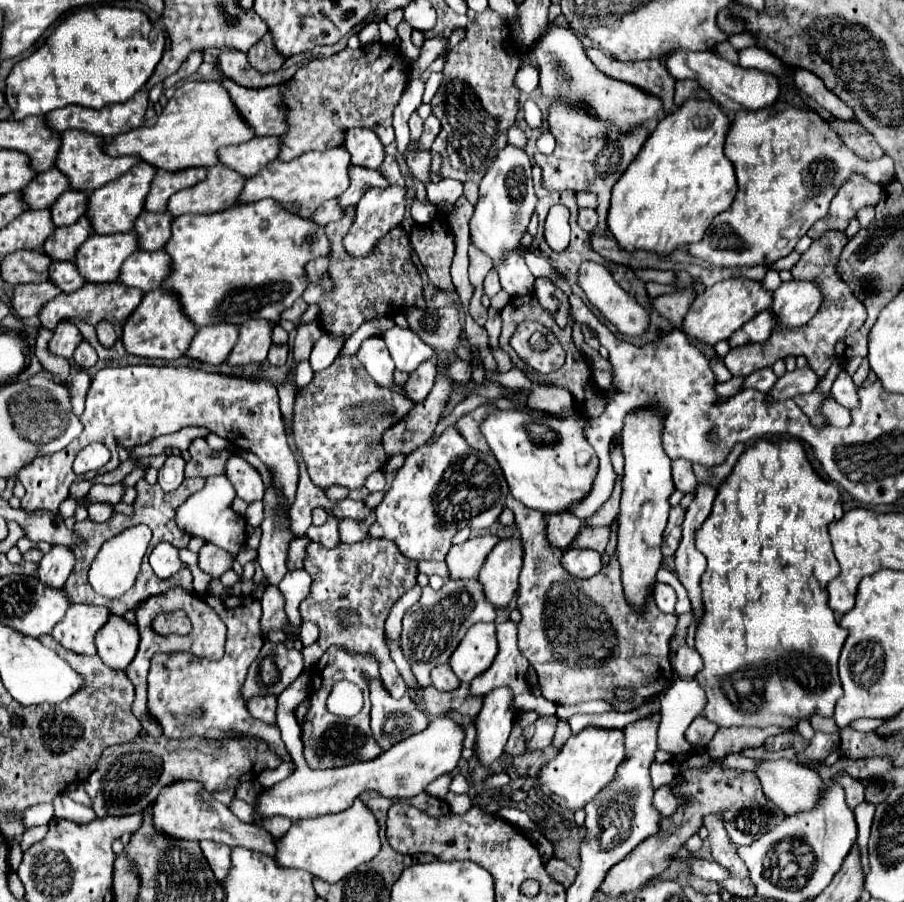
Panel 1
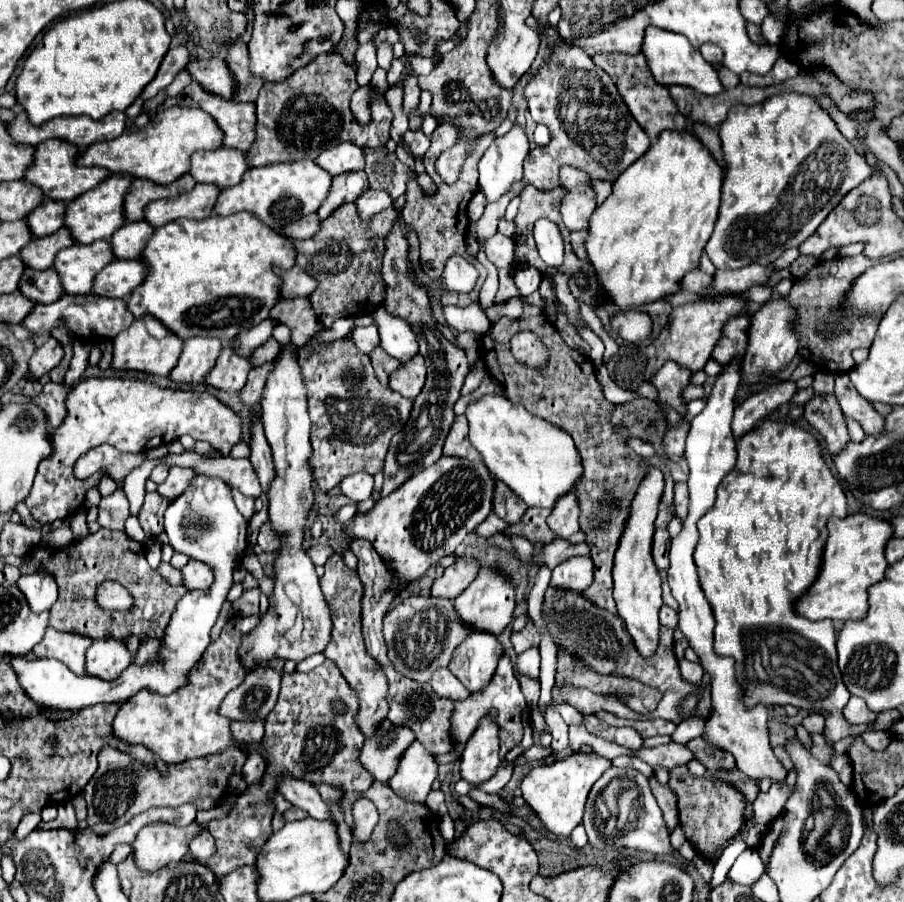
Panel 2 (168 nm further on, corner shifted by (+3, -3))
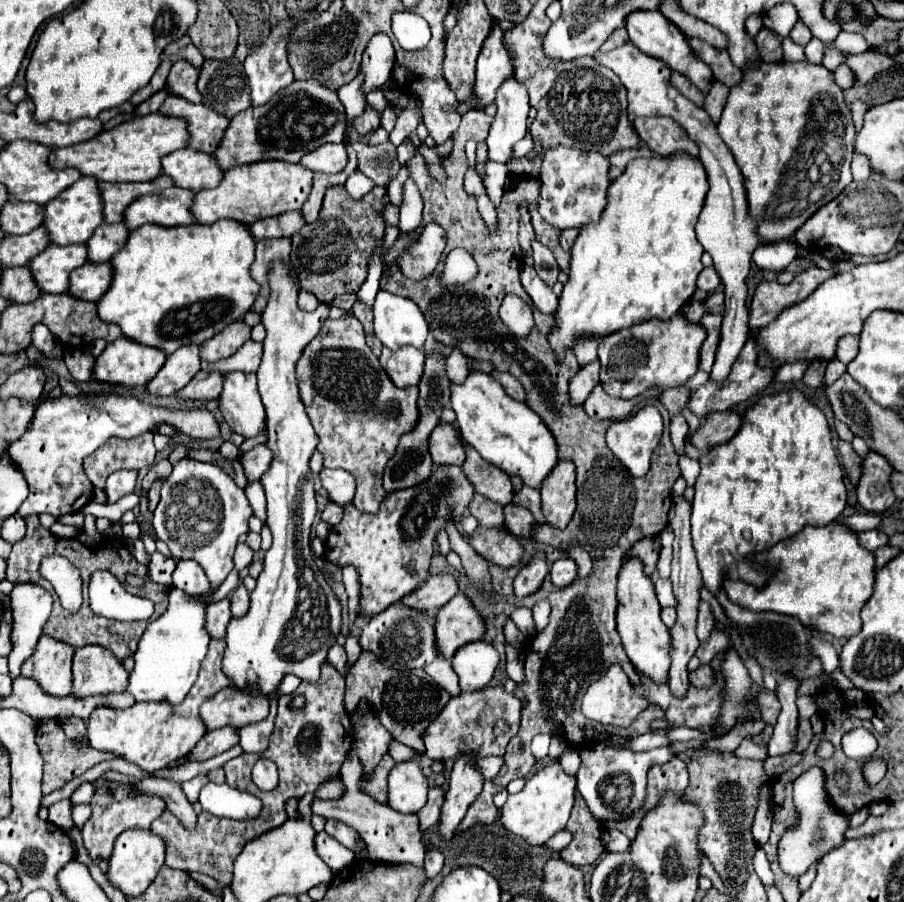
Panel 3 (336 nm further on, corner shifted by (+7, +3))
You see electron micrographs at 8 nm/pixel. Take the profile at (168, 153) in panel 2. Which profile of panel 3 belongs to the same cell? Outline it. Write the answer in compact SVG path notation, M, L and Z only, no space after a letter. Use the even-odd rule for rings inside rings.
M154 112L122 122L112 130L104 130L102 134L98 134L98 138L92 138L90 142L52 150L50 166L78 168L84 176L96 176L100 182L146 182L162 174L162 156L186 148L188 140L190 132L186 118Z

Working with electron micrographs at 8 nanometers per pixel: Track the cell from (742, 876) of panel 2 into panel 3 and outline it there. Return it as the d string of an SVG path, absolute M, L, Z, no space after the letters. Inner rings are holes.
M762 846L756 848L756 854L754 854L752 862L754 862L754 872L758 874L758 878L760 878L766 886L768 886L768 884L774 884L774 876L772 876L772 872L770 872L770 862L766 860L766 854L764 854L764 848L762 848Z

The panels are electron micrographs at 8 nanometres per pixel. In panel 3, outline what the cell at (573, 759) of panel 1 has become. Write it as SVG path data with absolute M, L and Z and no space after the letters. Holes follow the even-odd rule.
M550 760L526 780L524 788L518 794L508 796L508 802L500 810L502 826L514 836L520 836L530 846L544 844L558 830L566 828L570 810L574 806L574 796L576 796L576 776L566 774L558 760Z

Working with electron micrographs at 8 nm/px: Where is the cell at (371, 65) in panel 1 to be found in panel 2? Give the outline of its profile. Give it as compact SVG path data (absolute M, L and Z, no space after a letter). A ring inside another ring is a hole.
M322 54L306 68L300 68L290 80L282 84L264 84L260 96L256 100L256 138L250 150L246 152L246 162L254 166L264 166L272 162L290 162L318 156L326 148L332 148L340 142L352 142L360 148L382 148L390 140L390 124L392 112L382 96L376 96L372 102L372 122L368 126L360 126L350 112L350 96L358 88L356 84L356 68L358 64L346 64L338 54Z

